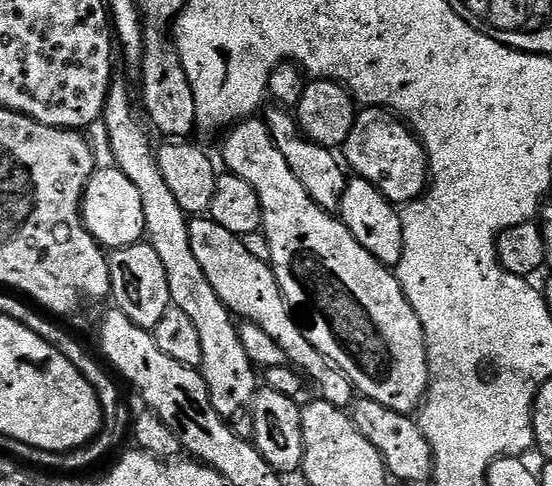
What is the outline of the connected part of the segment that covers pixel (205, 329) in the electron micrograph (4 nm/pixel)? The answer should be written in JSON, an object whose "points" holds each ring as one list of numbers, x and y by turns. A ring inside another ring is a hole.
{"points":[[121,78,114,79,109,85,104,124,109,131,109,148,117,159,114,160,116,168,127,174,127,178,131,178,131,182,139,190,139,196,143,198,147,242,153,247,155,254,159,254,163,270,167,270,167,286,171,290,172,307,183,310,183,314,191,318,199,334,199,342,203,342,203,358,199,371,207,382,211,406,215,406,217,413,228,424,233,425,237,435,252,437,251,409,253,399,259,391,258,369,251,362,251,358,247,358,247,350,243,350,239,324,234,313,230,312,228,306,219,298,219,294,215,294,211,282,207,282,207,274,203,274,203,266,199,266,199,258,195,258,191,251,190,217,179,206,179,202,175,202,175,194,171,194,167,182,163,182,163,170,159,170,155,144,149,141,150,129,139,111,134,89,132,92,128,82]]}

